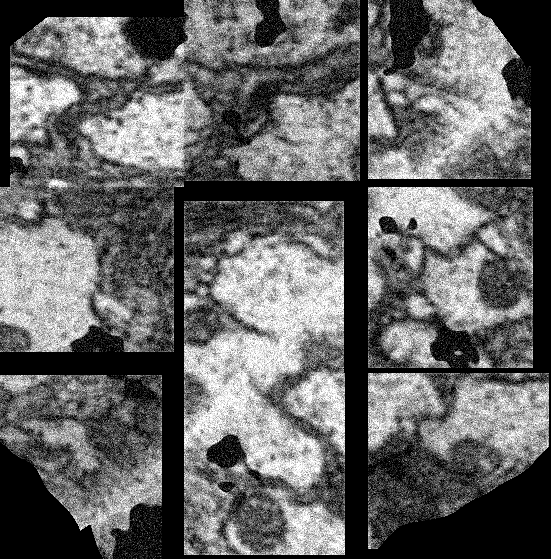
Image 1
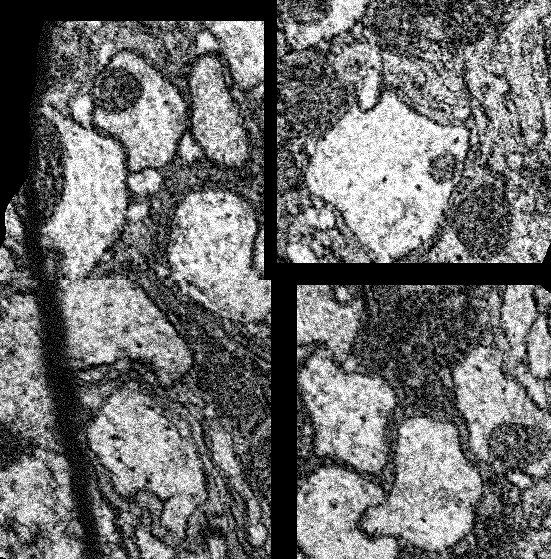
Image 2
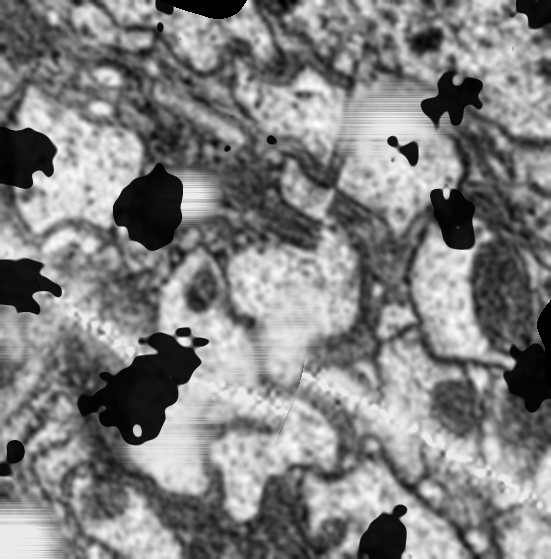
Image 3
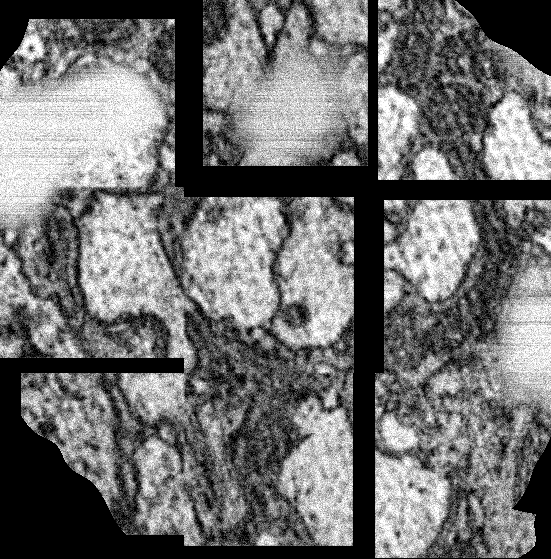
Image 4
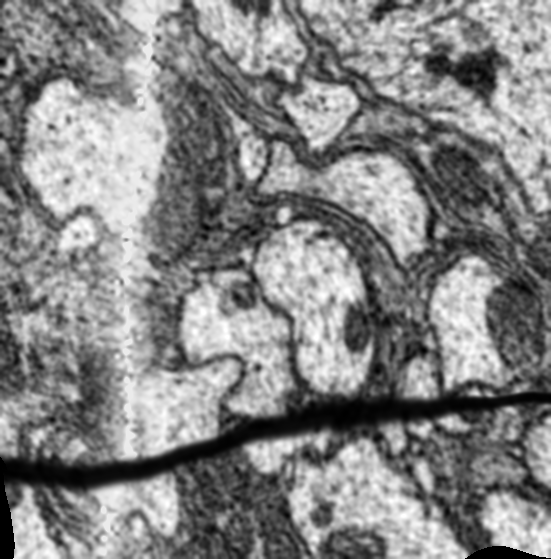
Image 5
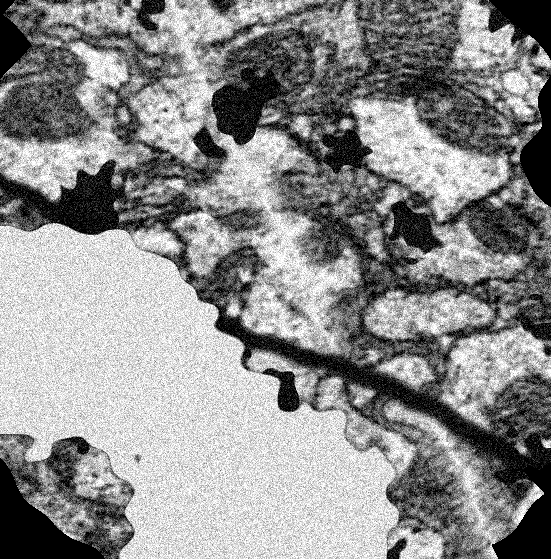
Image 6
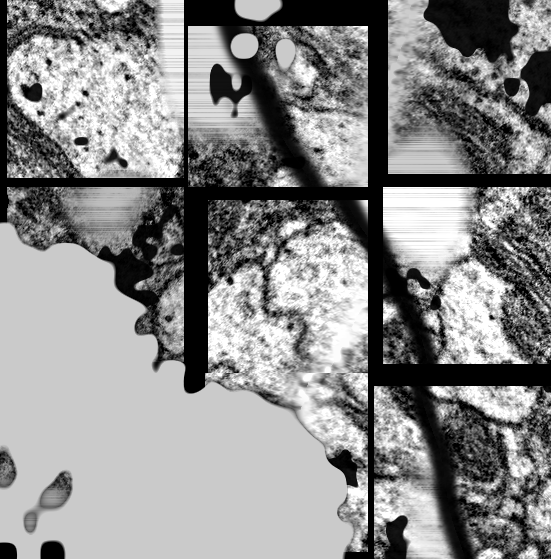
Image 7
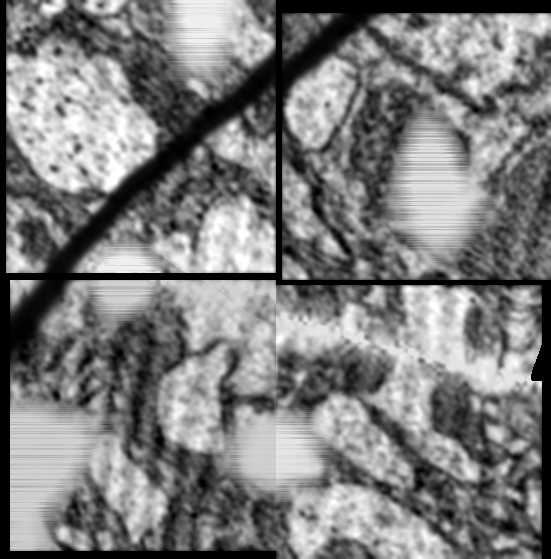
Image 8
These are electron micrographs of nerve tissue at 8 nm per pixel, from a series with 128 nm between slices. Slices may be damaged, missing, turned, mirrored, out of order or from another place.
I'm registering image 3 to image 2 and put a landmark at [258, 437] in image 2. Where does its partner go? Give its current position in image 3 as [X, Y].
[194, 149]

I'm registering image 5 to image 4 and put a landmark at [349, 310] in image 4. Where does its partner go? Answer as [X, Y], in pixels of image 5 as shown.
[196, 325]

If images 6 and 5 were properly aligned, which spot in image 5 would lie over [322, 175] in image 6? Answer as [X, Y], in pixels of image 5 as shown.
[400, 272]

